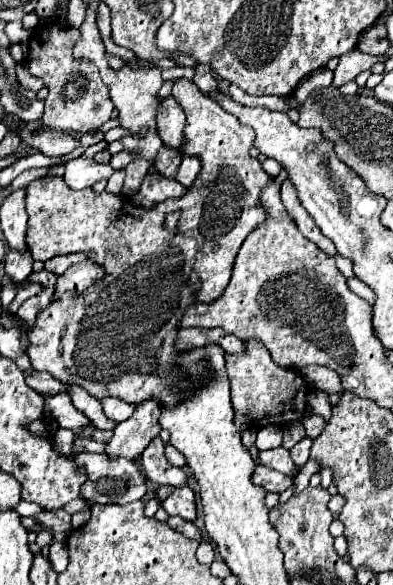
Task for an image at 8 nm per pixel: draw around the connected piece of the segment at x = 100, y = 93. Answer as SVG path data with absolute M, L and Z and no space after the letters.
M54 22L40 26L38 30L34 30L28 42L26 66L30 74L42 78L50 90L46 98L44 116L42 116L44 126L64 130L64 132L92 134L110 120L114 104L110 102L108 88L102 82L96 64L92 64L90 60L76 60L72 56L72 48L78 36L80 32L64 22L62 26L56 26Z

